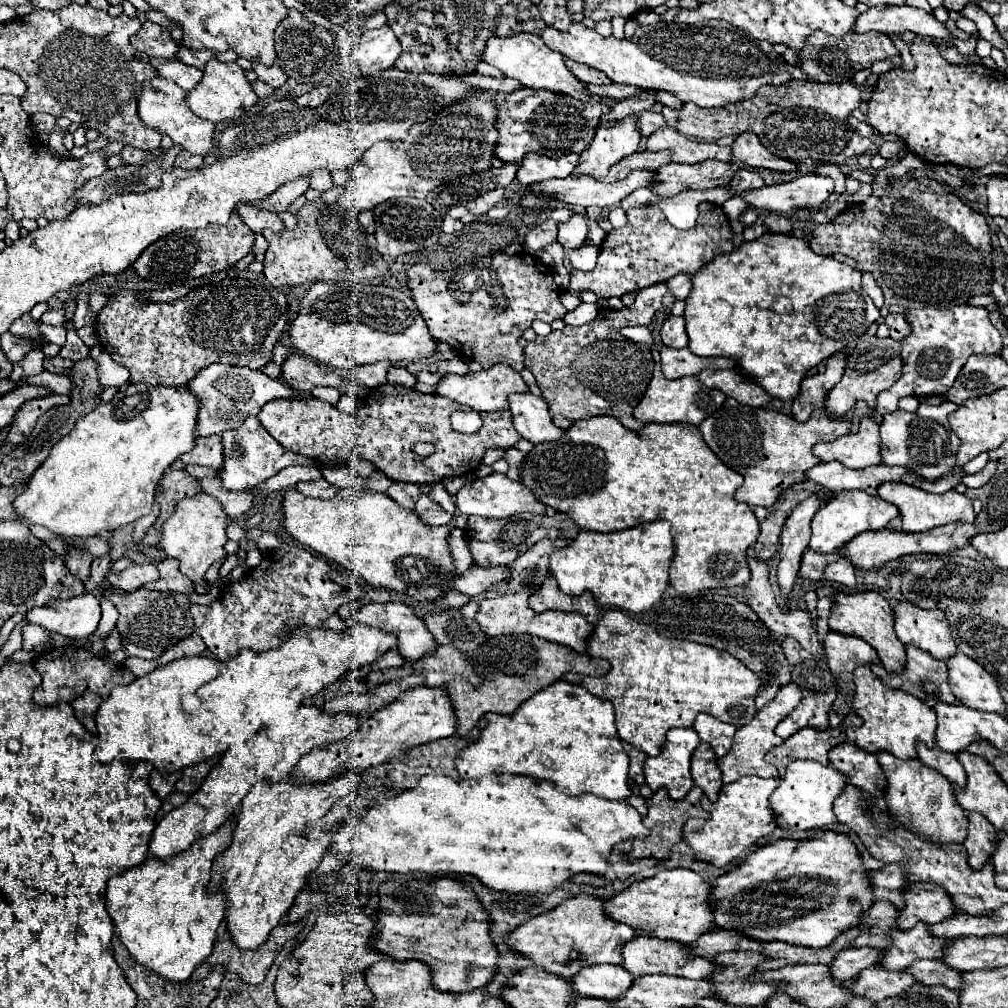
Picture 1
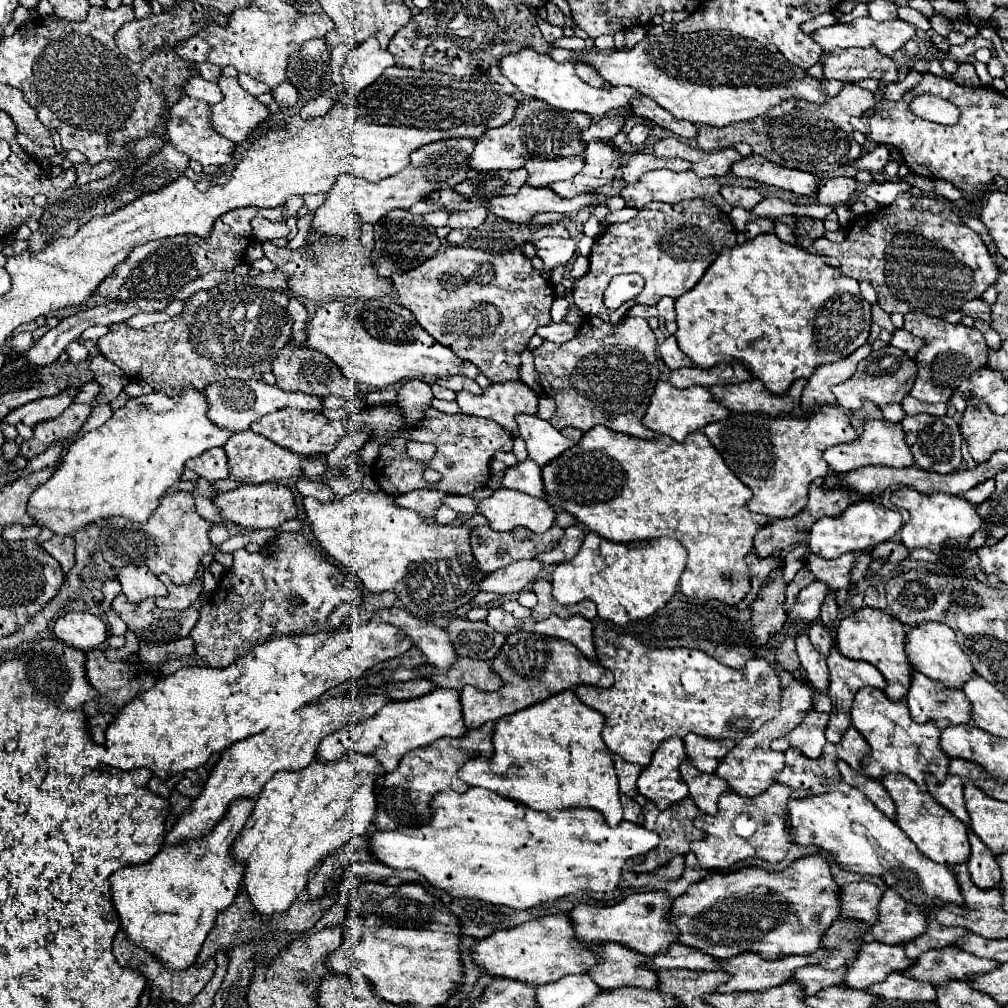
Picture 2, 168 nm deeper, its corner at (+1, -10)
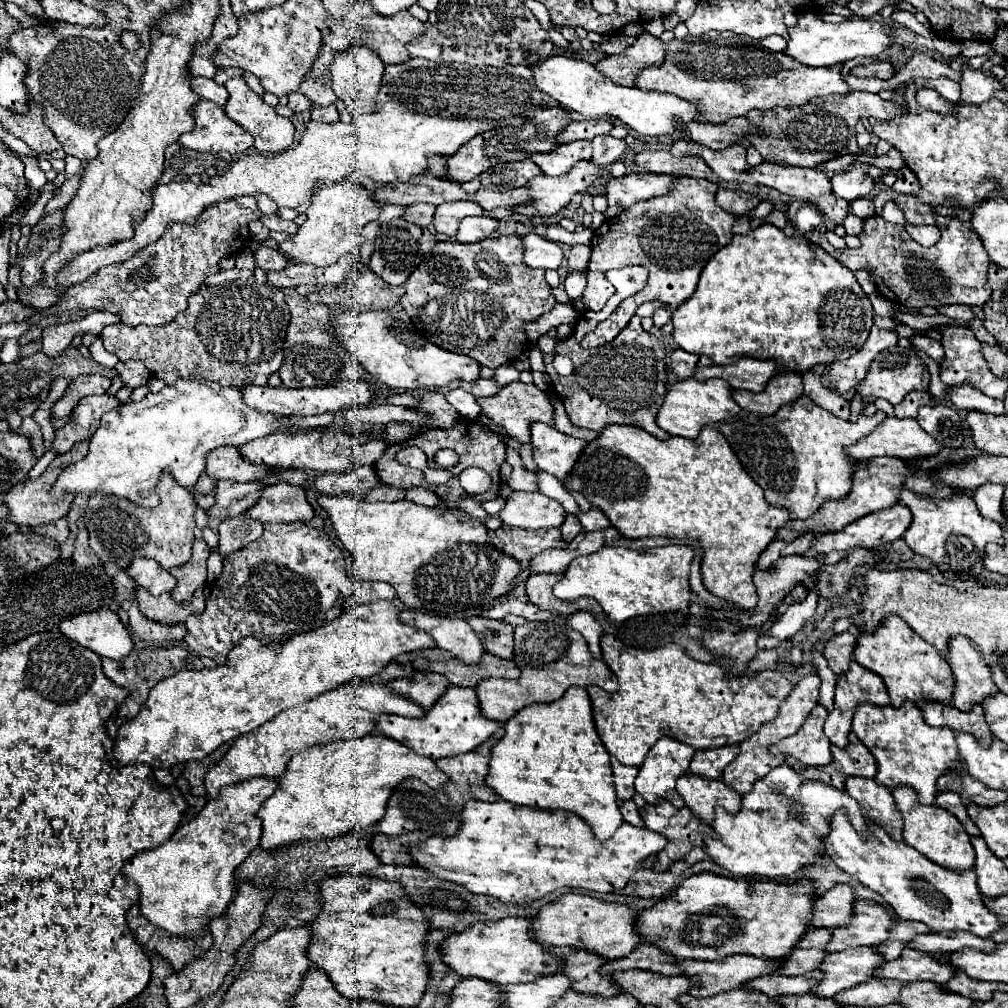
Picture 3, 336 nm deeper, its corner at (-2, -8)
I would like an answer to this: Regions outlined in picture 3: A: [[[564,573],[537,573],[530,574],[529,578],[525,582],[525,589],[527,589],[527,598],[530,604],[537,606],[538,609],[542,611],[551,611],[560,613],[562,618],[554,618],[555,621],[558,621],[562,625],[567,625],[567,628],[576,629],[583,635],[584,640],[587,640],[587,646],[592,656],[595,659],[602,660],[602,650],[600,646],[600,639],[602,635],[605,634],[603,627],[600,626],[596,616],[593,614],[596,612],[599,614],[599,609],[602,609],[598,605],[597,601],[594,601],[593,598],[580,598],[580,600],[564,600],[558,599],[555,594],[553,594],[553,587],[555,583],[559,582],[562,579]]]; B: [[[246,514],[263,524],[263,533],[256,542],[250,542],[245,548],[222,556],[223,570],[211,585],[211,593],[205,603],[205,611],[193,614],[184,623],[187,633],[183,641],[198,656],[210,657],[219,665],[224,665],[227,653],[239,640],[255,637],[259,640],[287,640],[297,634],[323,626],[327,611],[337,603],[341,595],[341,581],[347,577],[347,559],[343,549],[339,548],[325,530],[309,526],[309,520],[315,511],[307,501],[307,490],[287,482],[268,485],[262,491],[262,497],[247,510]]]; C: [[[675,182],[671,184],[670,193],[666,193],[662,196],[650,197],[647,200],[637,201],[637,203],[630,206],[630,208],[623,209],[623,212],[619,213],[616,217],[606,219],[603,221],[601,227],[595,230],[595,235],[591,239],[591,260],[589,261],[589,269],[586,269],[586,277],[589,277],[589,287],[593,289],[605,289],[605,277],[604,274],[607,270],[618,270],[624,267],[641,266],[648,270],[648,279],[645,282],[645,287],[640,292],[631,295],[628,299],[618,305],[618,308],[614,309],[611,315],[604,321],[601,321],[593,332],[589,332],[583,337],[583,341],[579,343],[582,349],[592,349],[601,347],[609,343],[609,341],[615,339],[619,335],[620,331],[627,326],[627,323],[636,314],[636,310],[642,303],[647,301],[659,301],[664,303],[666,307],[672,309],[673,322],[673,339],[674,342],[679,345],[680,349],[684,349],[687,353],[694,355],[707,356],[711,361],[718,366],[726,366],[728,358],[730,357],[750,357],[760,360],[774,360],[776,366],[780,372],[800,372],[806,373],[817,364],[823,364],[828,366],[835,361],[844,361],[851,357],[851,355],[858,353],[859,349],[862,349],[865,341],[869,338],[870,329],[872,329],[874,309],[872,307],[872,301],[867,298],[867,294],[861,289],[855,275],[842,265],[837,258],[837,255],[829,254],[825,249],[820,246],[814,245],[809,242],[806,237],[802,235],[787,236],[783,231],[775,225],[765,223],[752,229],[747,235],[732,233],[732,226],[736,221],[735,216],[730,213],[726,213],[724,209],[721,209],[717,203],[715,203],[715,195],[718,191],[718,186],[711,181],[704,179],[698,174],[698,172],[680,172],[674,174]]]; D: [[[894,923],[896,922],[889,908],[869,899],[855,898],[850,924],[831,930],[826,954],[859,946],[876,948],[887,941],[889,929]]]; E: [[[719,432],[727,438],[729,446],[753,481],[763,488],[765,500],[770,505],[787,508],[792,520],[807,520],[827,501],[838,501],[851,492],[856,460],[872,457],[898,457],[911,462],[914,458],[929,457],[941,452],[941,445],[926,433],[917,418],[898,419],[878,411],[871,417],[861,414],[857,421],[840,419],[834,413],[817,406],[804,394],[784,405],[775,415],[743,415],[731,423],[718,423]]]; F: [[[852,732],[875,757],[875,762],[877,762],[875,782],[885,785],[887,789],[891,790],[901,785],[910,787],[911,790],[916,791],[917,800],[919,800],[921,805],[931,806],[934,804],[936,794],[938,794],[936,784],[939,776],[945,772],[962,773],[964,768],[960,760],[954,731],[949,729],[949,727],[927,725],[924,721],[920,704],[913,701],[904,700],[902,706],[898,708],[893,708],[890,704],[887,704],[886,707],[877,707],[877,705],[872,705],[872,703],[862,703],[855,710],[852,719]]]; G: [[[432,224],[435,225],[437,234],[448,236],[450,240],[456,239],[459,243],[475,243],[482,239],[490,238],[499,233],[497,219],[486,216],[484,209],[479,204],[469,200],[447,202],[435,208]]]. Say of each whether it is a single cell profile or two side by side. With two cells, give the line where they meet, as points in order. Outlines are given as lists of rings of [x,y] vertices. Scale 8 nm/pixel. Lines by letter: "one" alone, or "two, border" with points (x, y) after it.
A: two, border (592, 614), (586, 610), (578, 610), (562, 617)
B: two, border (307, 522), (265, 522), (263, 524)
C: two, border (734, 234), (704, 265), (695, 290), (672, 310)
D: one
E: two, border (888, 416), (869, 434), (863, 436), (846, 449), (846, 452), (855, 460)
F: one
G: two, border (484, 214), (467, 216), (458, 225), (455, 238)

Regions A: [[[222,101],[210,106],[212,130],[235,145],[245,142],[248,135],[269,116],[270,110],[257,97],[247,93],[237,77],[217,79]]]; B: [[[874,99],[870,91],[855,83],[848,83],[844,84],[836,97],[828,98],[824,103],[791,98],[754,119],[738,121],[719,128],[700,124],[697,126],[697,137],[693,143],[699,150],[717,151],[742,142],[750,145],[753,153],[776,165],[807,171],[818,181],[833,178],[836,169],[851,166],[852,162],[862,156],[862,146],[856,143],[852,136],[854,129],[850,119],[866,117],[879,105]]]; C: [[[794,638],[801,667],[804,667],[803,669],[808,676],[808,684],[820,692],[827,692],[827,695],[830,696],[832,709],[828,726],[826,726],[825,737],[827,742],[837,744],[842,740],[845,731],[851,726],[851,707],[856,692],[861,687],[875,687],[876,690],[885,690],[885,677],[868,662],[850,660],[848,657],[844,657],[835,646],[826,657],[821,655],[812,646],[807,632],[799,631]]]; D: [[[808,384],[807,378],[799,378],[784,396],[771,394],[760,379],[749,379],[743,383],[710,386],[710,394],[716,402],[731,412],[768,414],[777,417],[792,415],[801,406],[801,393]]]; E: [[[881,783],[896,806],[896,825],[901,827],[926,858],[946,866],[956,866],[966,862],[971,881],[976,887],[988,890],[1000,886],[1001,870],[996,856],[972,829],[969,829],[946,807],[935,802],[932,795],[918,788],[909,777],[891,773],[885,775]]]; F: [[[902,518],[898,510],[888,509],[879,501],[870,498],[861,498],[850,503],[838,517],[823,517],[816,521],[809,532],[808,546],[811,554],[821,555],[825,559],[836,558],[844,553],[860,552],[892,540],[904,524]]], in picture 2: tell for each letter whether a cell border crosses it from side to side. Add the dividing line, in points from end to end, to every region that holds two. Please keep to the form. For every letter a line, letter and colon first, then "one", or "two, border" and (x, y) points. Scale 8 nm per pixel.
A: one
B: one
C: two, border (826, 657), (825, 661), (828, 669), (827, 691)
D: one
E: two, border (969, 829), (967, 836), (970, 852), (966, 862)
F: one

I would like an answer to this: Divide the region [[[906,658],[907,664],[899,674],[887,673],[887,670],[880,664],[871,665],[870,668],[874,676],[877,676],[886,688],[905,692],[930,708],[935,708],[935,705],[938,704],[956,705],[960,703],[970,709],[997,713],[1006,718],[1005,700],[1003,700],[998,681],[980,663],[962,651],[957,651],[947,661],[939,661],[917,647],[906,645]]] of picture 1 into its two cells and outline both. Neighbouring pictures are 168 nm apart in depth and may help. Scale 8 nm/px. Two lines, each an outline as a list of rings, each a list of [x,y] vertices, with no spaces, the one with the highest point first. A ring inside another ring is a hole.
[[[906,645],[906,658],[907,664],[899,674],[887,673],[887,670],[880,664],[871,665],[870,668],[874,676],[877,676],[886,688],[905,692],[908,696],[913,696],[914,699],[921,701],[922,704],[930,708],[935,708],[935,705],[938,704],[956,705],[959,703],[949,686],[946,661],[935,660],[925,651],[910,645]]]
[[[957,651],[946,664],[949,686],[960,704],[1006,718],[1005,700],[998,681],[980,663]]]

